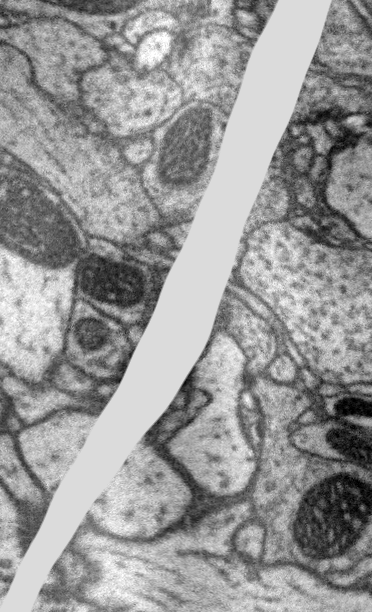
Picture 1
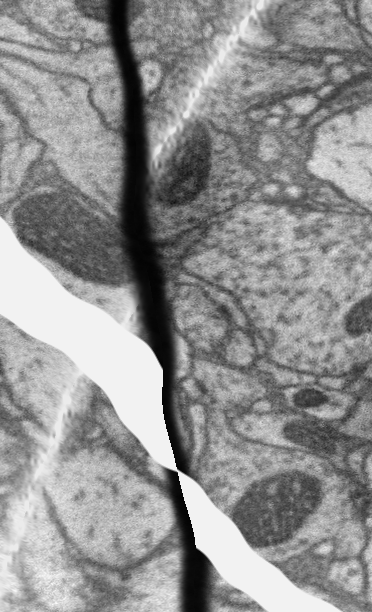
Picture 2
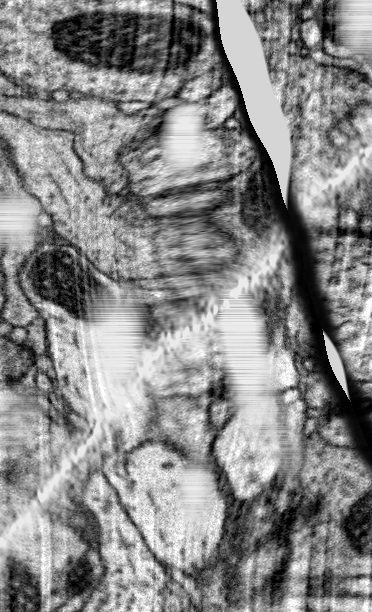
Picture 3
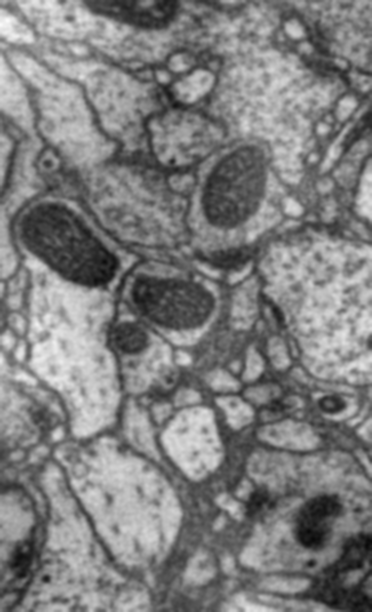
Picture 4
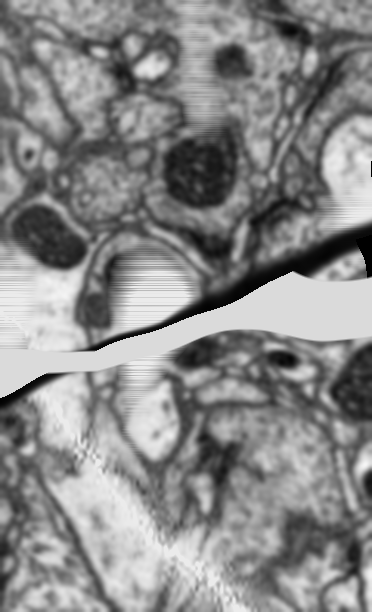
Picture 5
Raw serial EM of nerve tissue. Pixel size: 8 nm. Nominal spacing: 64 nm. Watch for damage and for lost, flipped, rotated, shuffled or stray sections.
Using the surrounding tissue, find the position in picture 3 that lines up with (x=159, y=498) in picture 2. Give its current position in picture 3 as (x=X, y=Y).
(x=217, y=491)

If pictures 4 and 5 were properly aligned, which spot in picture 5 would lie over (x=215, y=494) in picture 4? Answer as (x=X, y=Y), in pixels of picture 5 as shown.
(x=181, y=474)

